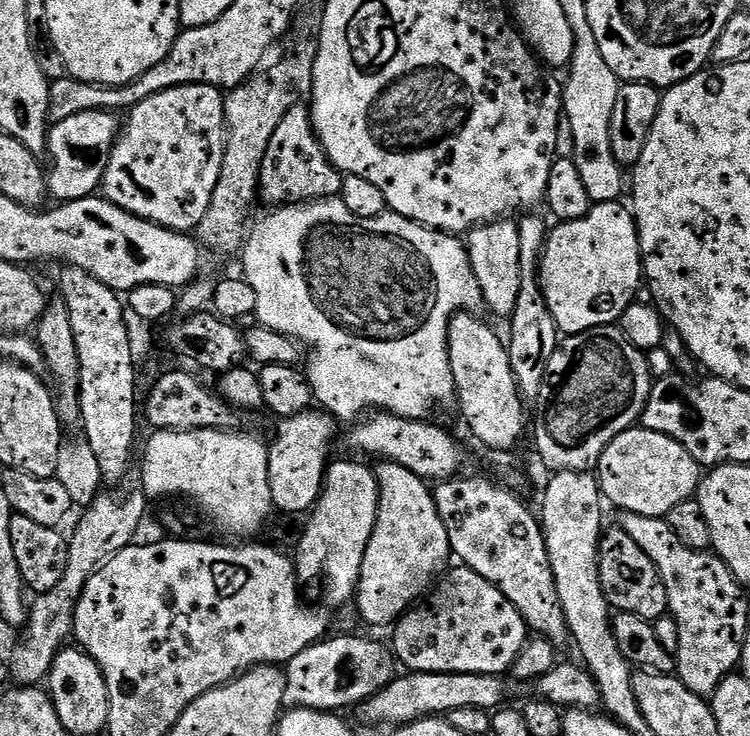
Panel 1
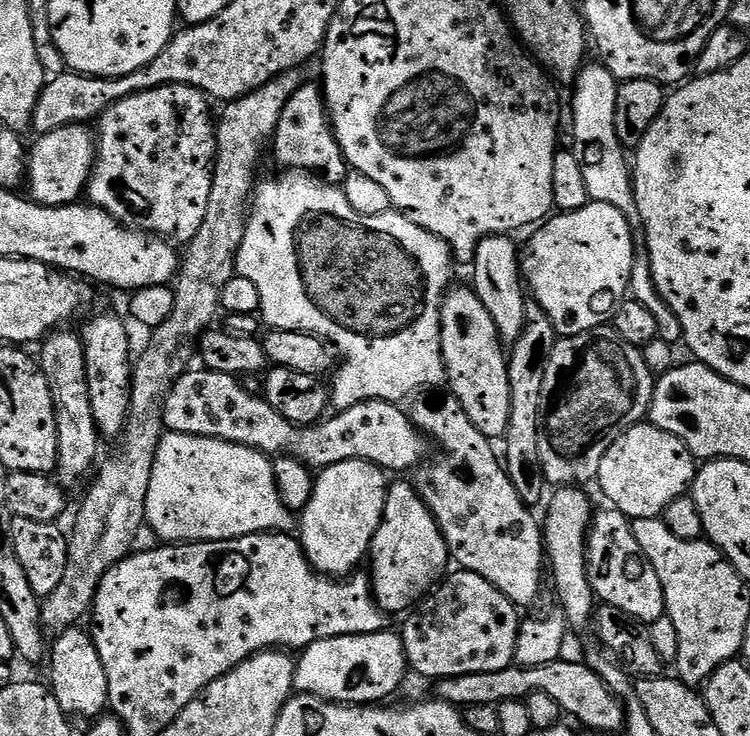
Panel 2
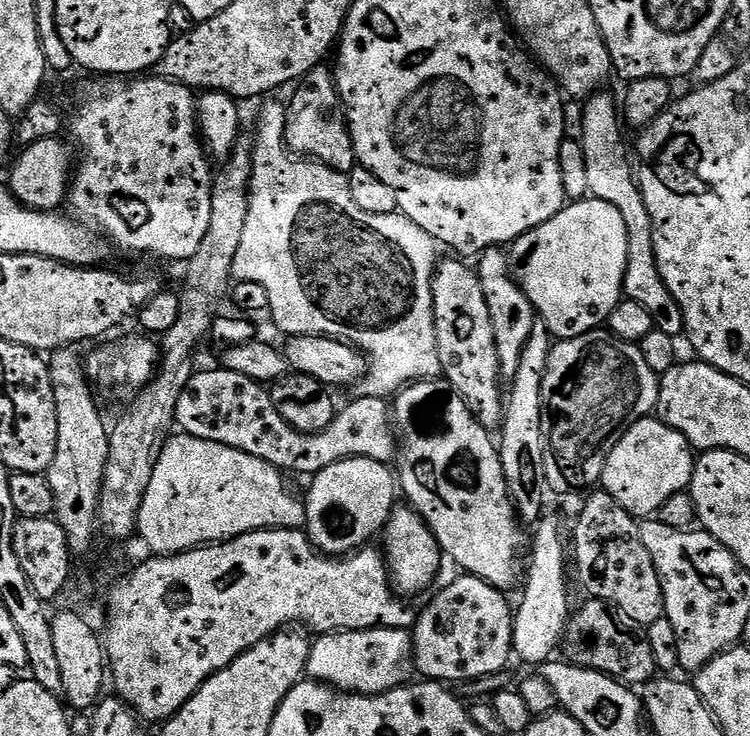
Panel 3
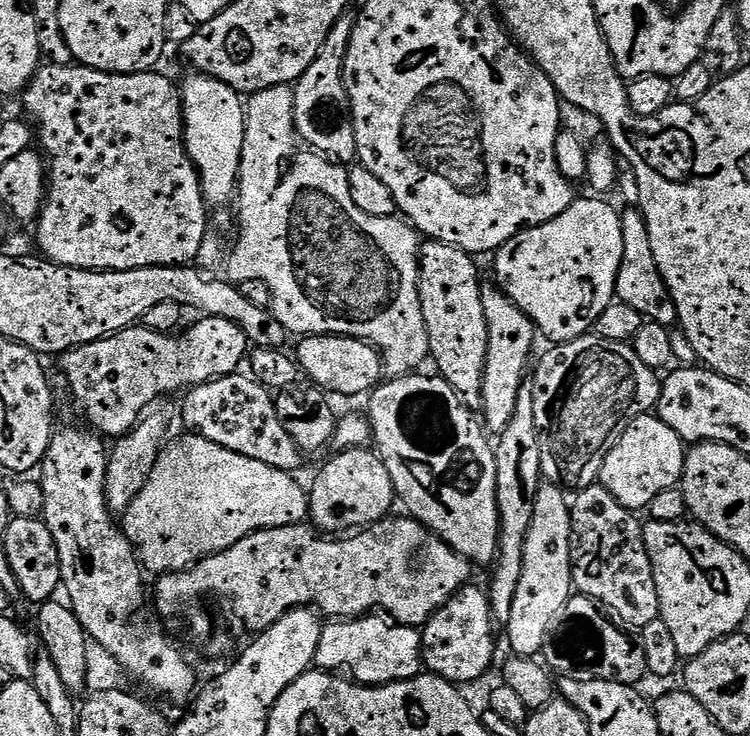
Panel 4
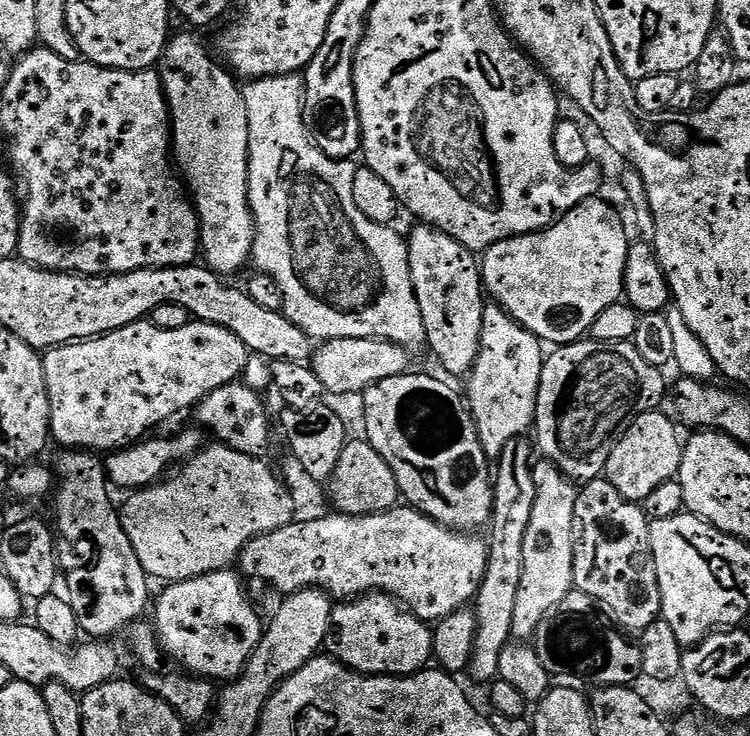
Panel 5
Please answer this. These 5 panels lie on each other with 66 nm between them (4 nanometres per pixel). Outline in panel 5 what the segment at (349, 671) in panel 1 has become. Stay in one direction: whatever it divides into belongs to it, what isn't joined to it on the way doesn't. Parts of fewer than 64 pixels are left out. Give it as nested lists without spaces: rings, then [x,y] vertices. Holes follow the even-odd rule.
[[[370,592],[347,602],[340,602],[332,609],[332,628],[328,632],[326,648],[340,663],[354,672],[370,676],[412,676],[429,667],[432,655],[433,629],[425,621],[405,610],[384,592]]]

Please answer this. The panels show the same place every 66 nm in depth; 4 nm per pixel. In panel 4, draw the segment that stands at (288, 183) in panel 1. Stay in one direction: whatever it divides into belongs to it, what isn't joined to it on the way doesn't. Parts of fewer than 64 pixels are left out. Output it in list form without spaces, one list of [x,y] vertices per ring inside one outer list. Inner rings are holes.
[[[348,14],[338,18],[338,22],[334,22],[334,30],[330,30],[330,34],[326,34],[326,42],[322,42],[322,50],[318,50],[318,58],[314,58],[314,62],[310,62],[306,74],[302,74],[302,78],[297,80],[292,88],[296,135],[311,151],[319,152],[320,155],[331,160],[333,164],[341,166],[351,165],[357,159],[352,107],[344,85],[344,59],[346,58],[346,50],[350,46],[353,23],[353,17]]]

